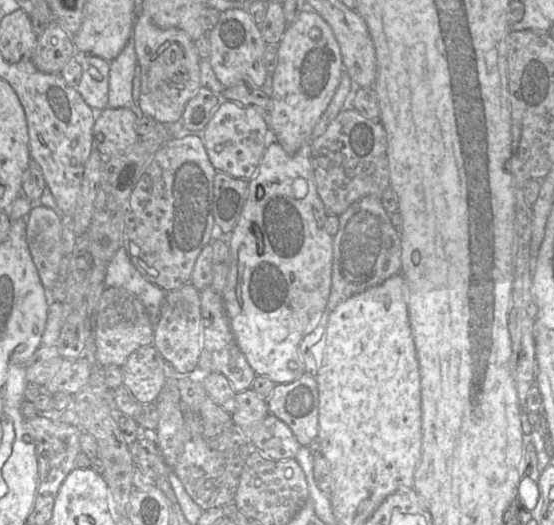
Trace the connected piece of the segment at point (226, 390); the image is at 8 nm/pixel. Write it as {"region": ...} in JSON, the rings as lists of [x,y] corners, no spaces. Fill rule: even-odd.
{"region":[[[199,368],[190,373],[189,378],[200,381],[209,397],[225,411],[232,414],[236,409],[236,392],[229,381],[218,373],[204,373]]]}

